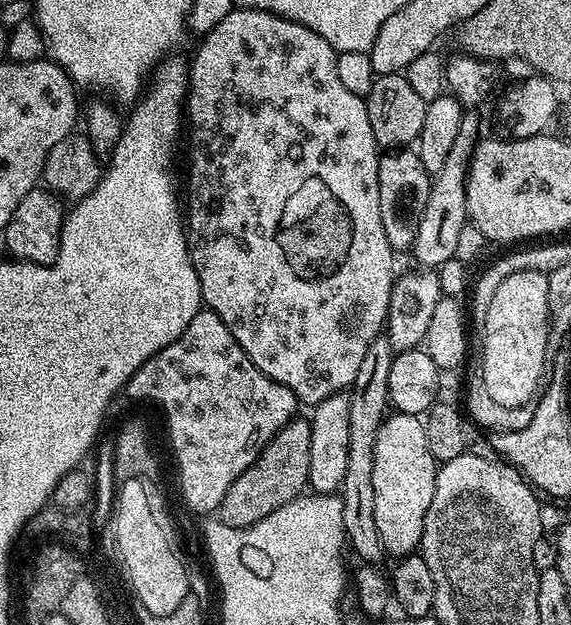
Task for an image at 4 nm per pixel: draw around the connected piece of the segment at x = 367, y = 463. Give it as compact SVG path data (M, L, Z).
M386 336L376 337L375 342L365 351L357 379L349 396L349 455L341 486L343 499L343 535L348 546L355 548L360 562L379 565L384 560L383 545L379 541L377 519L373 519L375 496L373 495L373 451L377 443L377 431L389 413L389 367L393 363L396 350L392 349Z

